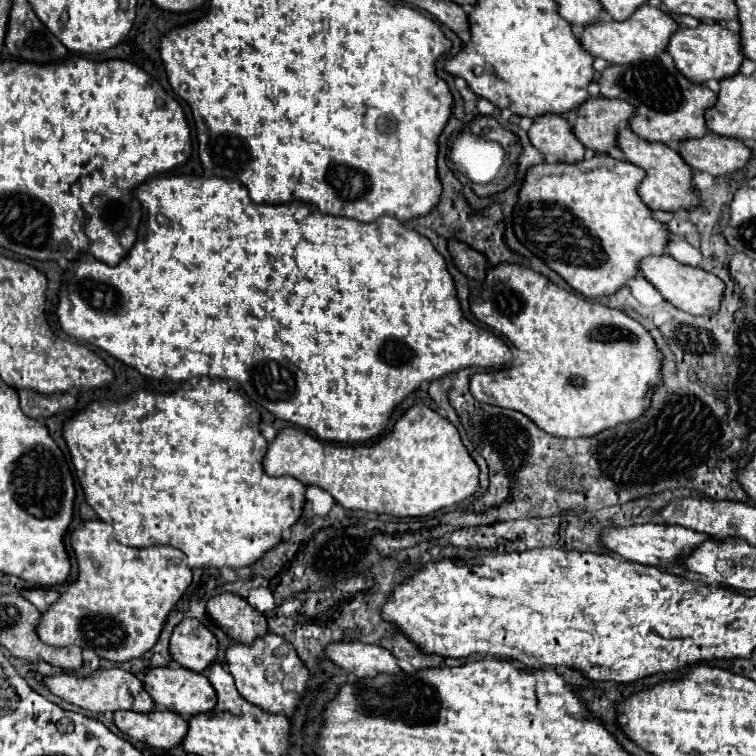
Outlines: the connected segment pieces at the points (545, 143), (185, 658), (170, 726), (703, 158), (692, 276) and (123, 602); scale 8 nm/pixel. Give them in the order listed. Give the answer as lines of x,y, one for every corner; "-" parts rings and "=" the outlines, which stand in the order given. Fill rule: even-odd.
542,115
528,131
532,145
548,159
560,163
578,163
586,147
572,135
572,125
562,115
=
184,619
172,633
170,655
182,667
202,673
218,659
218,639
198,619
=
158,709
152,713
116,711
114,723
122,733
158,749
178,747
188,733
188,721
182,715
=
708,133
696,141
682,141
678,151
694,171
706,171
714,177
744,169
752,159
752,151
742,141
716,133
=
670,255
662,257
648,257
642,263
642,275
664,295
666,301
670,301
680,311
686,311
690,315
714,315
724,301
724,281
702,267
690,267
678,263
=
86,521
72,533
72,547
80,565
80,575
74,583
62,589
60,601
56,601
46,613
42,613
38,635
44,643
52,647
78,645
82,649
92,649
100,657
110,661
130,661
142,657
150,651
170,617
178,601
184,597
192,585
192,569
188,567
186,555
176,547
126,547
116,541
112,529
104,521

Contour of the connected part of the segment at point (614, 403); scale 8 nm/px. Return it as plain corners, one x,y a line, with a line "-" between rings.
508,263
492,267
482,287
474,287
470,309
478,321
502,333
518,349
514,351
512,367
470,377
470,393
474,399
504,409
516,409
528,415
540,429
556,437
592,437
620,423
632,423
644,417
650,407
648,393
664,379
664,355
642,323
628,317
624,311
574,295
532,269

